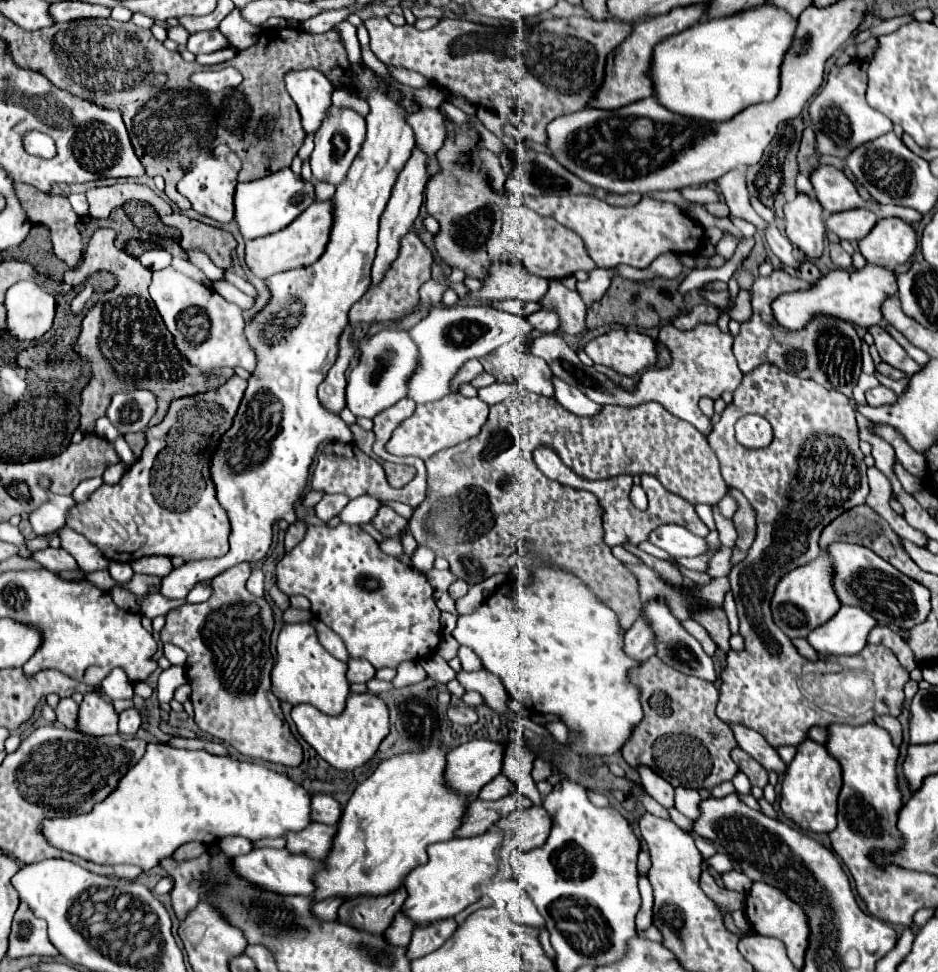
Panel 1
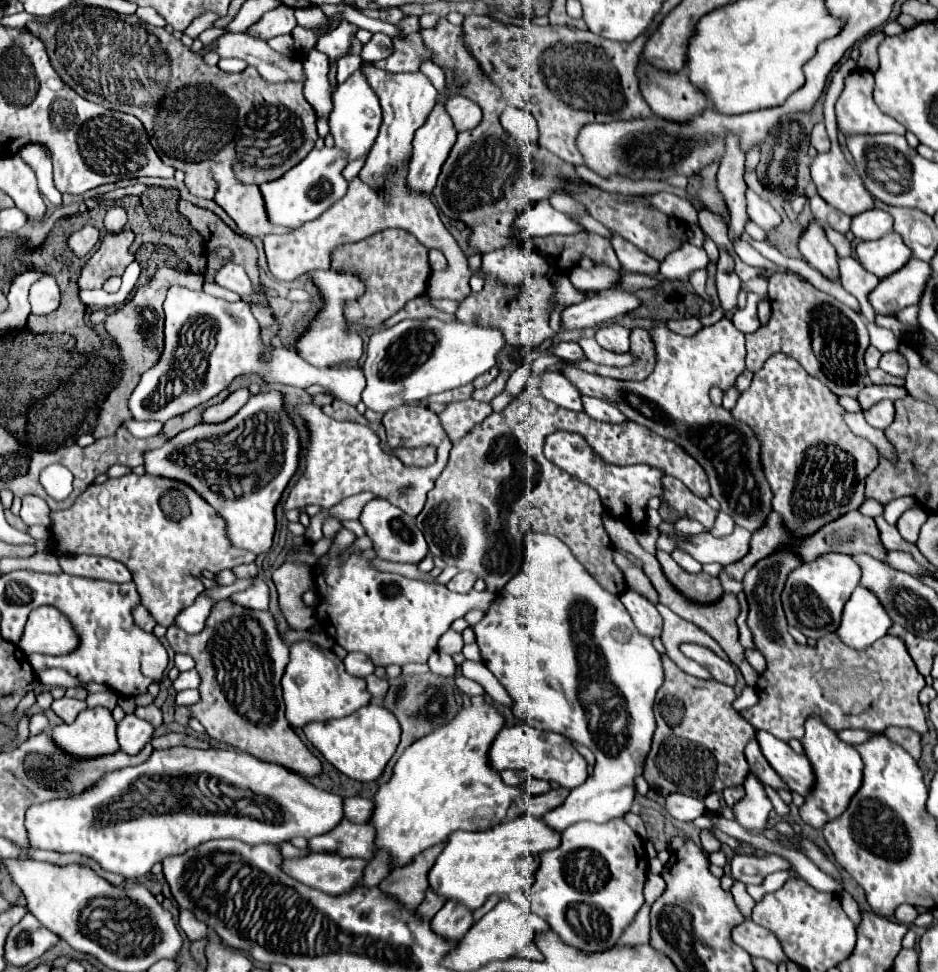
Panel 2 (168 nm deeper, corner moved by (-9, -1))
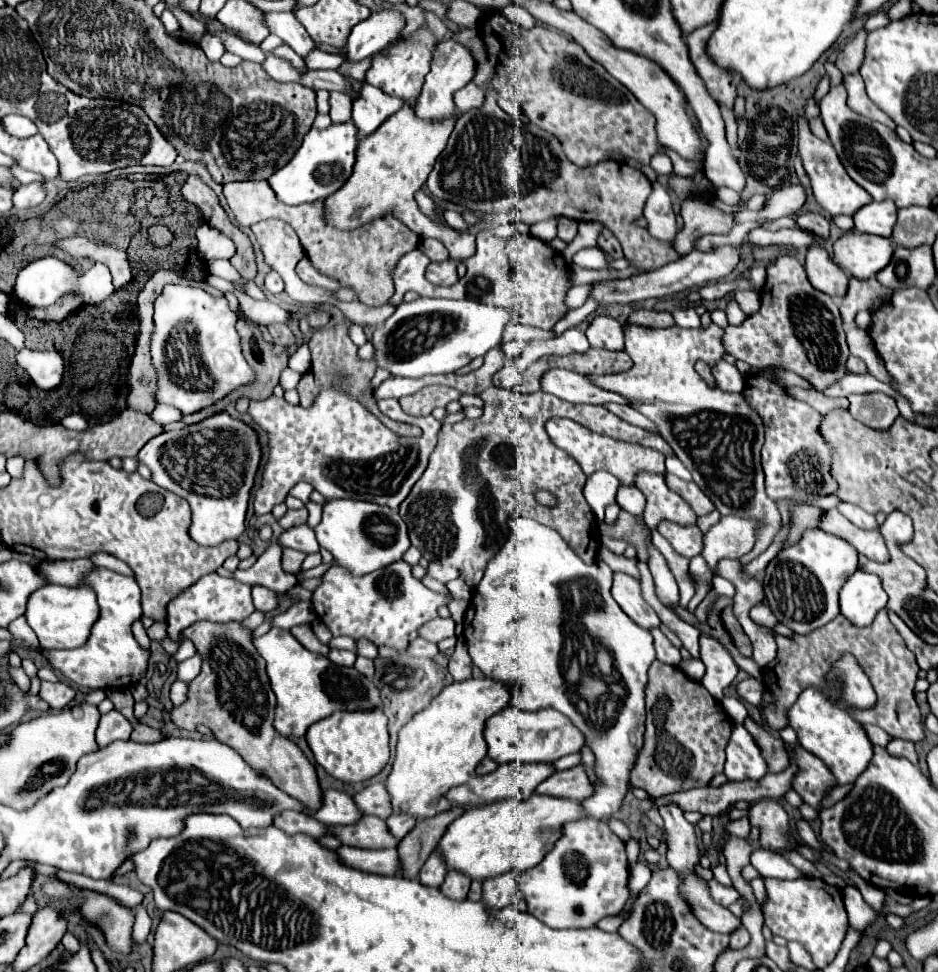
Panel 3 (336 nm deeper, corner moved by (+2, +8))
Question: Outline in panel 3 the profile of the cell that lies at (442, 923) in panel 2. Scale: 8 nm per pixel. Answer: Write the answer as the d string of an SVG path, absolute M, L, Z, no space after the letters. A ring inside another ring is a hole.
M450 871L440 887L440 891L450 897L450 899L466 899L468 895L468 889L470 889L470 881L468 875L460 875L460 871Z

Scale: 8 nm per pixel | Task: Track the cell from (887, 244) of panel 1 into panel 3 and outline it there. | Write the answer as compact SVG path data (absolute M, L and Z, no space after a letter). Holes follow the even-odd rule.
M858 231L844 233L834 243L834 263L854 279L870 279L890 263L894 247L890 239Z

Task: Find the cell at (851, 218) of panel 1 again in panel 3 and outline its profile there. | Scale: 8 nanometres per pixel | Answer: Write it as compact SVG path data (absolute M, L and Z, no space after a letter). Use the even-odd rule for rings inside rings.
M892 199L888 201L872 201L866 207L862 207L856 215L854 215L854 225L856 231L860 233L868 233L868 235L878 235L878 237L892 237L892 229L896 225L896 205L892 203Z

